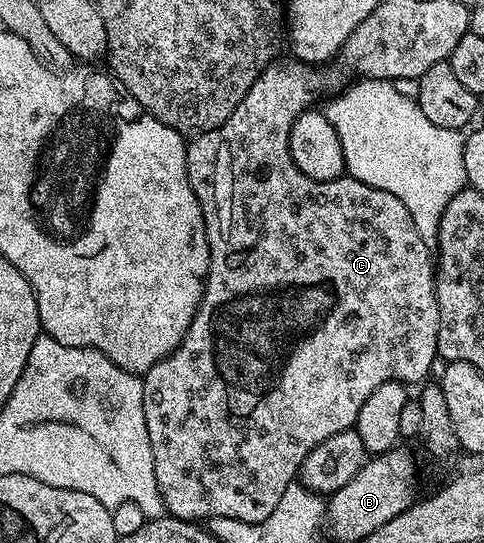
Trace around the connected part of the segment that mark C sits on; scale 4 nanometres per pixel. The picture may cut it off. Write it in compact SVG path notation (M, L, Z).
M233 124L225 130L209 129L207 132L198 133L187 144L187 173L191 189L197 194L199 205L205 218L205 230L207 231L207 241L209 242L209 258L207 259L207 281L203 283L203 297L199 299L199 309L195 312L193 322L189 330L183 336L183 341L176 346L165 358L161 358L152 368L142 373L143 381L143 405L145 406L145 430L149 430L149 442L153 446L153 470L157 476L157 486L163 499L164 509L170 515L175 516L178 520L190 520L192 522L210 522L217 518L233 518L246 524L260 524L273 510L277 510L277 502L281 502L281 494L296 479L300 465L303 459L314 450L321 442L333 438L333 434L348 431L354 425L357 414L361 406L365 406L365 398L390 380L400 381L408 386L414 385L414 380L422 381L427 371L431 368L431 363L437 360L439 351L439 307L435 297L435 274L433 271L433 252L432 249L425 246L421 234L417 234L417 226L413 226L413 218L409 218L409 210L405 210L405 202L401 198L393 198L385 190L377 190L368 184L362 184L359 180L350 178L340 178L338 180L314 180L309 178L299 169L297 162L273 162L273 160L287 160L289 154L285 154L285 146L275 146L275 158L271 160L261 160L257 154L259 150L247 150L247 142L239 142L237 128L245 124Z

